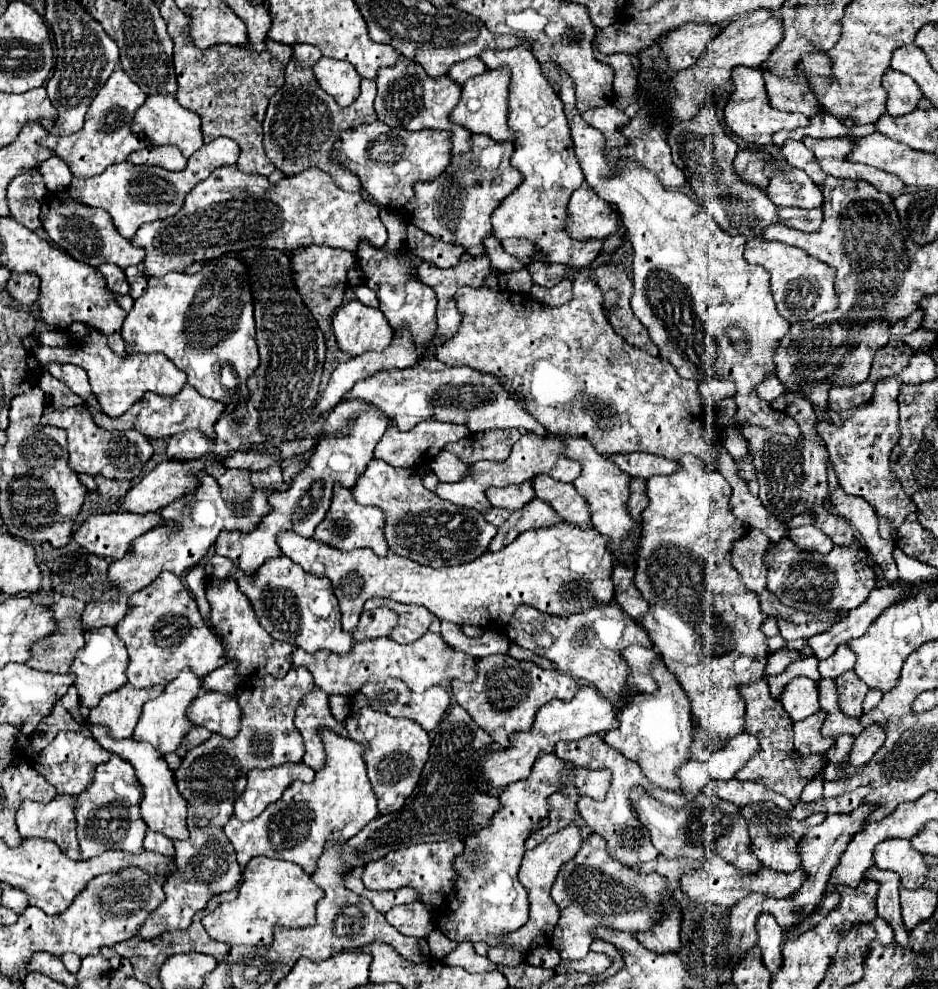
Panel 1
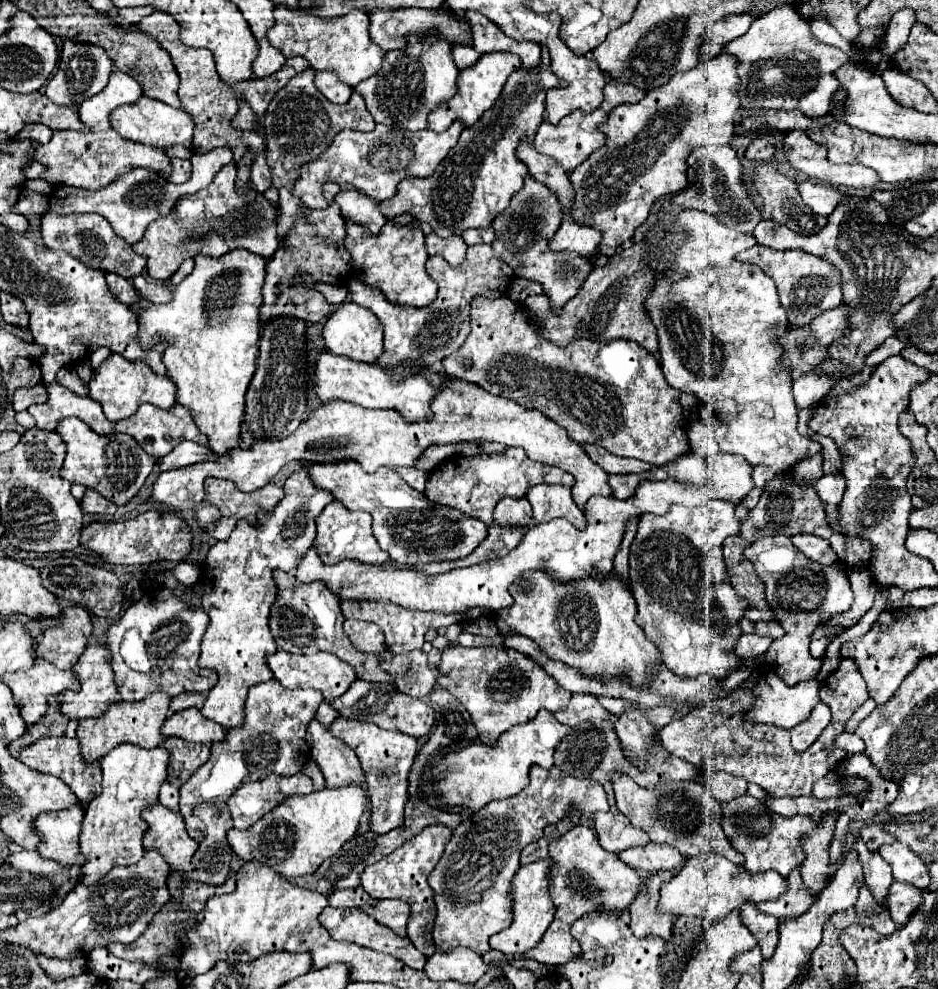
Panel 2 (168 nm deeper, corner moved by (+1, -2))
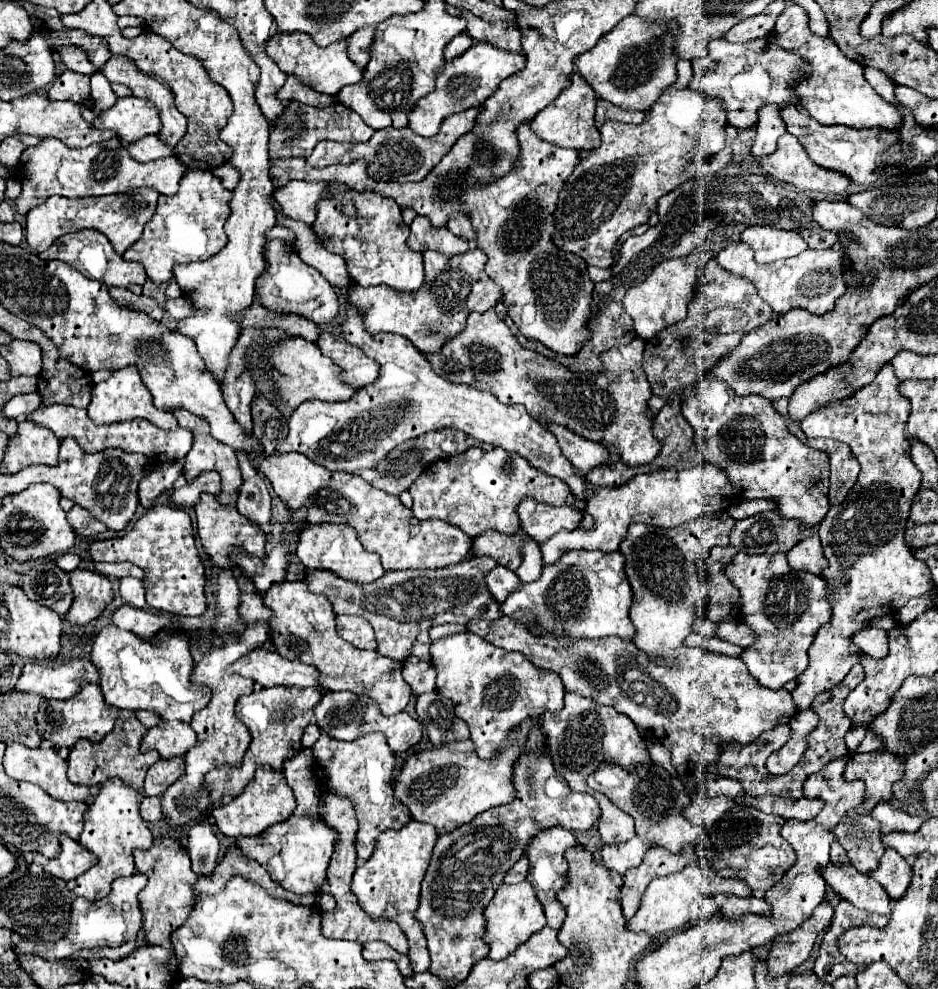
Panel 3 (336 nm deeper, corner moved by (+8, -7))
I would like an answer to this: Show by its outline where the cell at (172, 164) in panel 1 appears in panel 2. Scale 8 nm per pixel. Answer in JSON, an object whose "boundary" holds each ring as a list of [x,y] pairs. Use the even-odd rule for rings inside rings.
{"boundary":[[[171,159],[171,173],[169,181],[173,183],[185,183],[191,175],[191,163],[189,159]]]}

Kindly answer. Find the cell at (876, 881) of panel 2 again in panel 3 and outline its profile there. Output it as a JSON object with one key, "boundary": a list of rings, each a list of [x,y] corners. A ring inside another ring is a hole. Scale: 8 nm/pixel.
{"boundary":[[[846,814],[838,826],[832,830],[836,840],[844,846],[850,862],[862,874],[872,872],[878,868],[882,858],[882,844],[880,844],[880,824],[870,814]]]}

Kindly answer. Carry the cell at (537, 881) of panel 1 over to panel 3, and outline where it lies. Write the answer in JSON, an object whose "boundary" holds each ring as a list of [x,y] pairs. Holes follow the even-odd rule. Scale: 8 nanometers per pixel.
{"boundary":[[[520,882],[516,886],[502,884],[490,904],[484,908],[484,918],[486,918],[486,932],[482,940],[490,946],[490,960],[504,960],[510,956],[522,942],[526,942],[534,932],[542,930],[544,926],[544,912],[542,904],[538,904],[538,898],[534,896],[534,888],[530,882]]]}

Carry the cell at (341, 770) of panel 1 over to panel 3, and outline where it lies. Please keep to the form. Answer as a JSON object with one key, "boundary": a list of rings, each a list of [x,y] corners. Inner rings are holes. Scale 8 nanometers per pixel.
{"boundary":[[[290,816],[282,824],[274,824],[258,836],[238,838],[236,844],[242,848],[246,856],[262,864],[274,882],[278,882],[284,890],[296,892],[300,896],[300,894],[318,894],[318,890],[322,888],[326,878],[326,868],[334,852],[334,840],[336,832],[328,828],[324,820]]]}

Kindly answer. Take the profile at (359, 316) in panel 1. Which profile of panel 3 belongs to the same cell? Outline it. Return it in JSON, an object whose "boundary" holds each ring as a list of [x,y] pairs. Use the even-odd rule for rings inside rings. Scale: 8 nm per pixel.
{"boundary":[[[326,330],[318,340],[318,348],[324,356],[332,358],[332,362],[340,368],[340,378],[352,388],[360,390],[378,378],[378,364],[344,338],[334,340]]]}

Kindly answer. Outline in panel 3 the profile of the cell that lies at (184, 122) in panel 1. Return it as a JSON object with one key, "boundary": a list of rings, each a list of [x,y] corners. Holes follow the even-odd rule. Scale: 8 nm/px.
{"boundary":[[[120,98],[116,104],[100,112],[94,120],[94,128],[110,128],[118,132],[122,142],[134,142],[148,134],[158,134],[162,124],[158,110],[150,100],[142,98]]]}

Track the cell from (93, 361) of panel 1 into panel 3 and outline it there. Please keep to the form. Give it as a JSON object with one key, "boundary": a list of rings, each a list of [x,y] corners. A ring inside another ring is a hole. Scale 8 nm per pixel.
{"boundary":[[[126,366],[122,370],[116,370],[108,380],[104,380],[104,382],[94,386],[92,400],[90,400],[90,406],[88,406],[88,416],[98,426],[114,424],[114,422],[126,422],[126,420],[134,420],[134,418],[150,420],[154,426],[164,428],[164,430],[172,430],[172,428],[178,426],[174,414],[158,412],[154,408],[152,396],[150,396],[150,392],[146,392],[146,386],[142,384],[142,380],[138,376],[138,370],[130,368],[130,366]]]}

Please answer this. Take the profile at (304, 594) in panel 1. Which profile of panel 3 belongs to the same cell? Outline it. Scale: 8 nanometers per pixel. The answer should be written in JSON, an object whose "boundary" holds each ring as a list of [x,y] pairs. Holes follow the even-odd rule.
{"boundary":[[[304,580],[280,582],[272,584],[264,594],[264,604],[274,610],[272,630],[276,652],[318,668],[318,682],[324,690],[348,690],[358,696],[368,696],[378,704],[384,716],[392,716],[406,708],[412,692],[402,678],[402,664],[378,654],[376,650],[362,652],[352,644],[346,644],[336,632],[336,614],[326,596],[310,594]]]}

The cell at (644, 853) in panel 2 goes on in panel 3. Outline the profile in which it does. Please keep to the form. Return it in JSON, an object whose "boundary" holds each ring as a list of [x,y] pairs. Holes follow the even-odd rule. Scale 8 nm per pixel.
{"boundary":[[[632,836],[622,844],[604,844],[602,862],[606,864],[608,870],[624,874],[628,868],[634,868],[642,862],[646,848],[650,848],[650,844],[644,842],[640,836]]]}

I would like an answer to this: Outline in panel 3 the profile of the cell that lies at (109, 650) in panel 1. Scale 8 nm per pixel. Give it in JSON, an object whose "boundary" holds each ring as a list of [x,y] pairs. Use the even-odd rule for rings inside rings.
{"boundary":[[[84,684],[82,690],[68,700],[44,700],[36,712],[40,736],[44,740],[50,740],[56,750],[58,748],[72,750],[78,740],[90,740],[90,742],[102,740],[106,734],[112,732],[116,718],[118,710],[114,706],[104,704],[104,696],[98,684]]]}

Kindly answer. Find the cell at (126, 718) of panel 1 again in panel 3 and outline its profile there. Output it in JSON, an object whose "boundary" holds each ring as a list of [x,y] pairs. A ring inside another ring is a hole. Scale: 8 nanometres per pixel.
{"boundary":[[[120,712],[114,732],[110,732],[102,742],[90,744],[88,740],[80,740],[76,748],[72,748],[68,756],[68,778],[74,784],[82,784],[88,788],[100,788],[110,778],[120,778],[124,784],[132,786],[134,790],[144,790],[144,778],[148,768],[160,758],[156,752],[138,752],[138,744],[142,736],[146,734],[146,728],[134,720],[134,712]]]}

